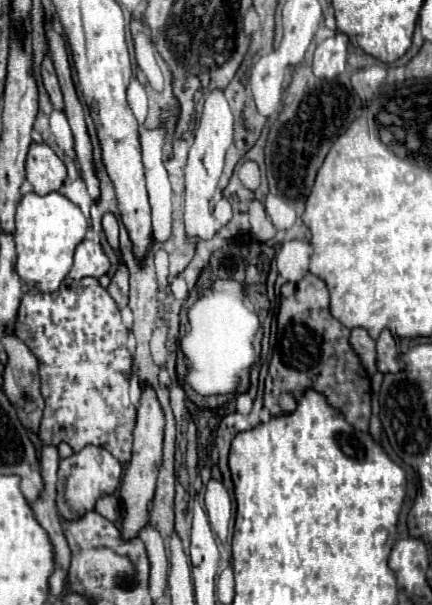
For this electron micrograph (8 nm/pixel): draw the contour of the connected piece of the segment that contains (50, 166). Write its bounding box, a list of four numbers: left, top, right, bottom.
[26,143,66,195]

